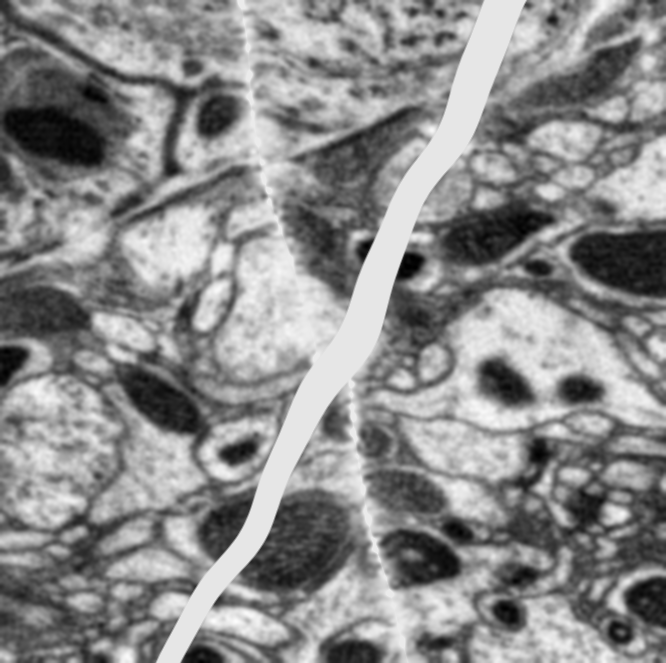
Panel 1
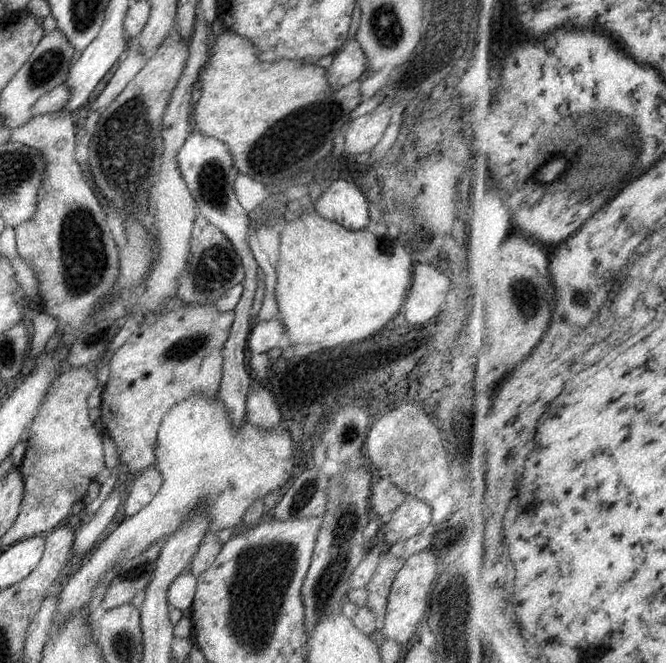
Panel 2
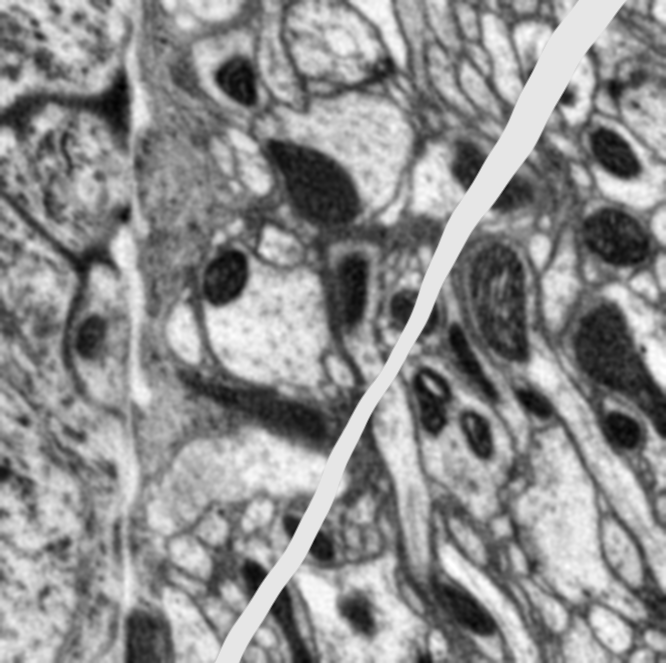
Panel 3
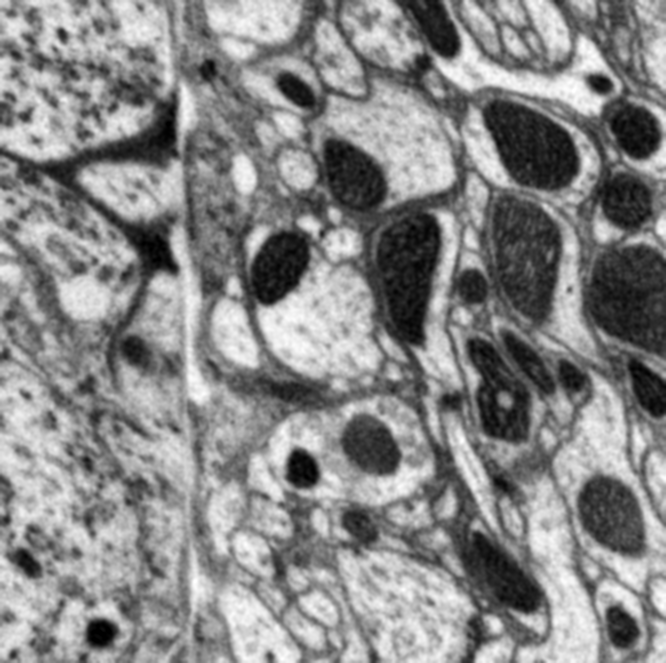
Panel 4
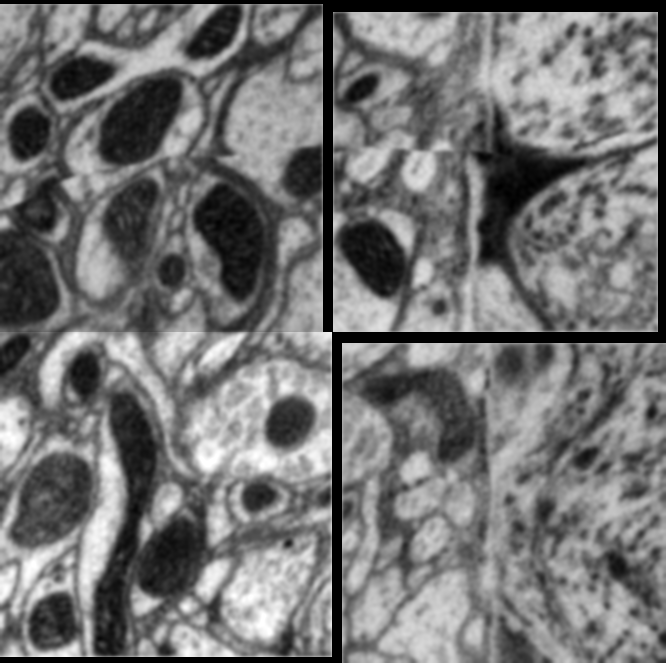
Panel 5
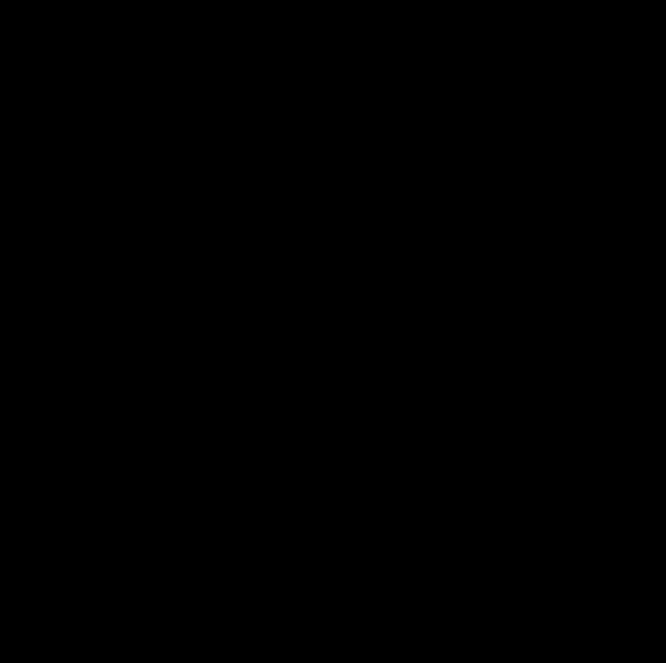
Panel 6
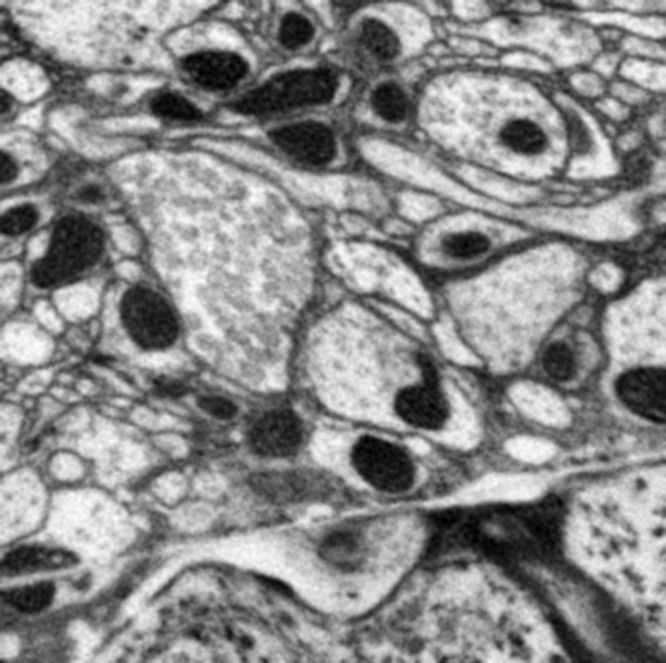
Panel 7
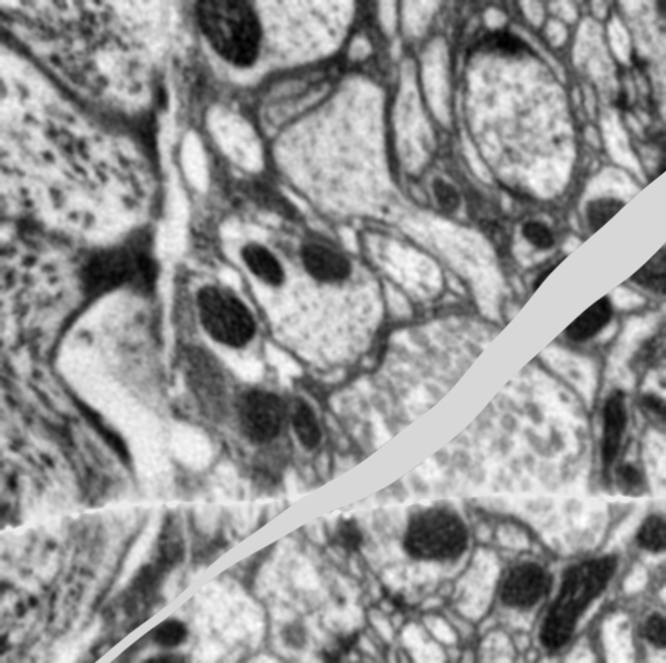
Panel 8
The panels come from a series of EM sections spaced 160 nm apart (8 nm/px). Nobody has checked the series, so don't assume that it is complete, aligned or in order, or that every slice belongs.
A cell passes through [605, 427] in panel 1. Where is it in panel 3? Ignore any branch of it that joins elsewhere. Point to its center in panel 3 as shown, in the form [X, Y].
[473, 545]

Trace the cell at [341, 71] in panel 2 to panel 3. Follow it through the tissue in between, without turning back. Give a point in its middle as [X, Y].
[277, 69]

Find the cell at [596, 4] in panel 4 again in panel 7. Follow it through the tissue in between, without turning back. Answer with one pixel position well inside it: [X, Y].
[567, 42]

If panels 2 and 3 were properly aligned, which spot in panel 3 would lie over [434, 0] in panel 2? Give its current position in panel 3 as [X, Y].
[186, 35]

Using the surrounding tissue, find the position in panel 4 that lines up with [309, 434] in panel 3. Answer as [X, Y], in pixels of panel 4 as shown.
[368, 425]

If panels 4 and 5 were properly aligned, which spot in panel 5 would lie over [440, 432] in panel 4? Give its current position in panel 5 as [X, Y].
[227, 411]

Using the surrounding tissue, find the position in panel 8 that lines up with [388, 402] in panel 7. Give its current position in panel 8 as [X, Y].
[278, 294]

